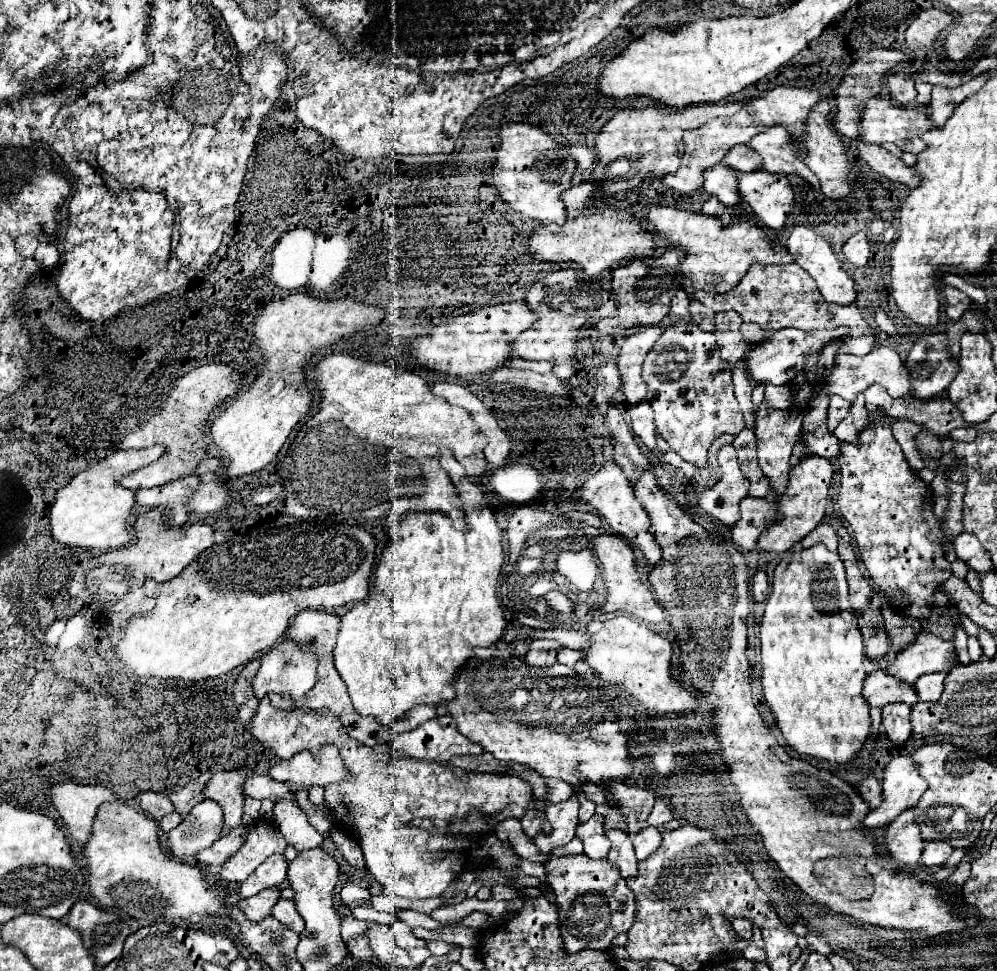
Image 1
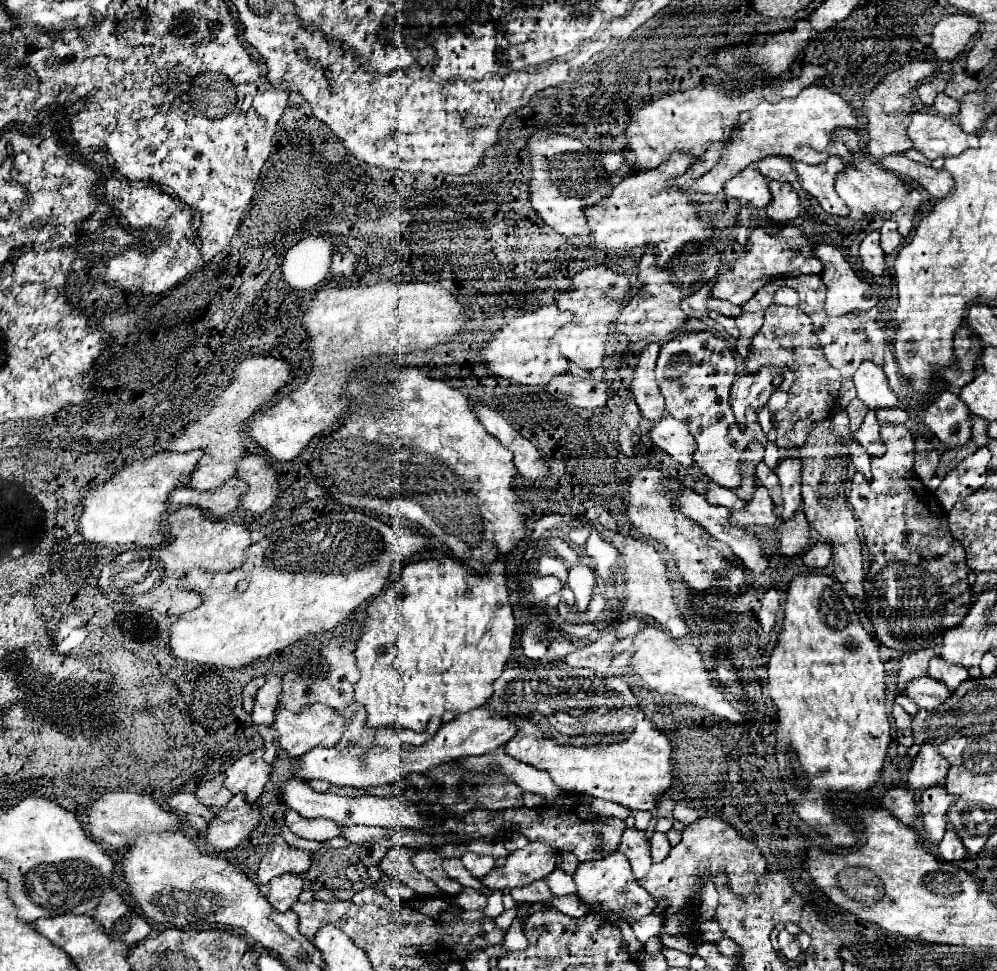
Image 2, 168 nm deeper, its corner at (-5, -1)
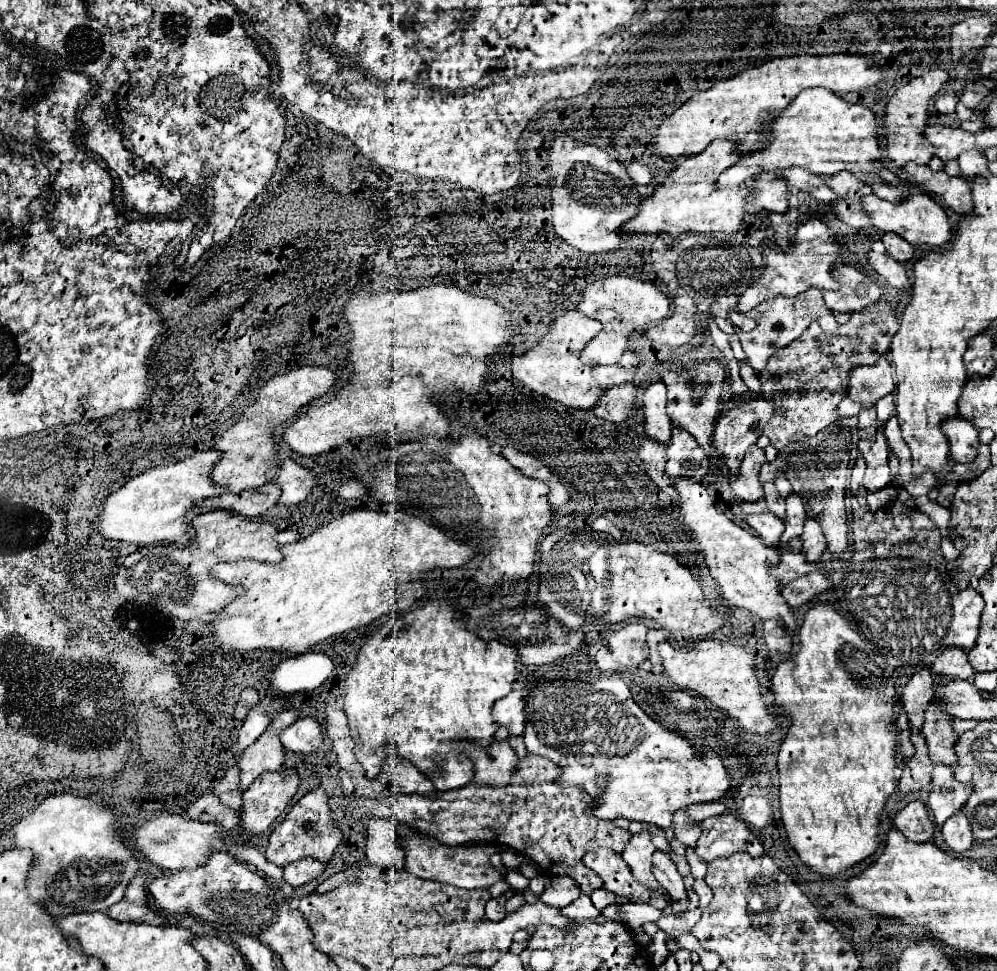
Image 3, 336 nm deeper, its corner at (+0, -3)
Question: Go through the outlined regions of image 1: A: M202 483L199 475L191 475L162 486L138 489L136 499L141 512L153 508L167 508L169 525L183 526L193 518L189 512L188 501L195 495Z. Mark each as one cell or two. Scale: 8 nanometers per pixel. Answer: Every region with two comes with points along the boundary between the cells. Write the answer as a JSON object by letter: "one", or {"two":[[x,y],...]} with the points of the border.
{"A":"one"}

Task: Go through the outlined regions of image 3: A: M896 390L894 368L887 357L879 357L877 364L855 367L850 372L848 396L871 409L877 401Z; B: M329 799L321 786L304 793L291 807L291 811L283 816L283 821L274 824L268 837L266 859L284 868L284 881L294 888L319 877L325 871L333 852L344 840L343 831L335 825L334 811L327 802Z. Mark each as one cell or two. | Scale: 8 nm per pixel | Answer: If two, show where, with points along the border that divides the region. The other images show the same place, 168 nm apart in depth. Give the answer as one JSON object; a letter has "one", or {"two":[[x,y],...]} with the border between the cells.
{"A":"one","B":{"two":[[326,862],[318,858],[305,857],[290,862],[283,867]]}}

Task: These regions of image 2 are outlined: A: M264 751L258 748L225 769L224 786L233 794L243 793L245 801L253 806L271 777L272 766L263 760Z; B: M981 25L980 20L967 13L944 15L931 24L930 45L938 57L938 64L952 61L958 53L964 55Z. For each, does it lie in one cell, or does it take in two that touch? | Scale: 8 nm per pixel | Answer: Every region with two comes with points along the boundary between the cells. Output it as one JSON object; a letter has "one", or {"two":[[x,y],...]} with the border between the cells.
{"A":"one","B":"one"}

